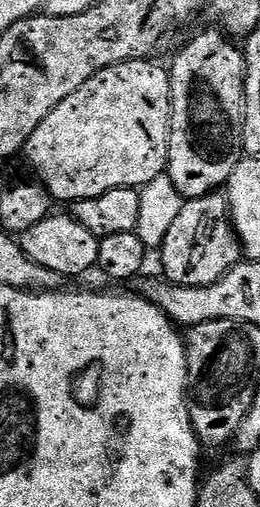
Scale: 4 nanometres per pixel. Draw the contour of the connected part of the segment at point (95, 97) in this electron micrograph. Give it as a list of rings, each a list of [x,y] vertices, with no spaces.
[[[153,59],[124,61],[99,71],[99,75],[91,75],[91,79],[87,79],[79,91],[67,95],[67,99],[63,99],[63,103],[59,103],[59,107],[55,107],[55,111],[51,111],[51,115],[47,115],[39,127],[35,127],[35,135],[31,135],[25,144],[23,157],[29,160],[33,168],[32,176],[45,186],[54,202],[95,199],[95,195],[103,195],[119,187],[135,189],[151,183],[151,179],[166,172],[173,96],[169,69],[155,62]]]

